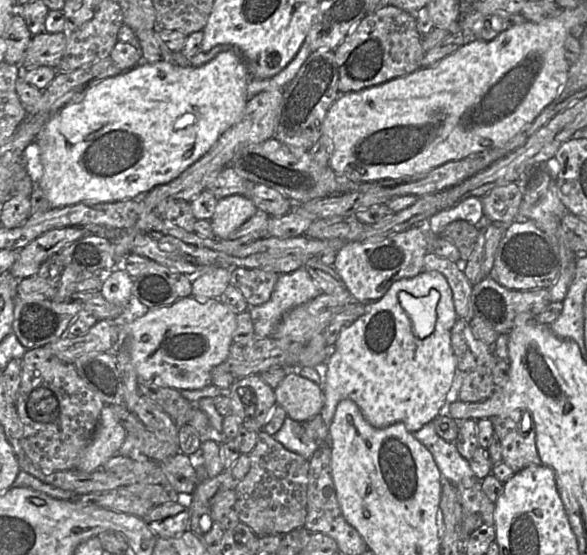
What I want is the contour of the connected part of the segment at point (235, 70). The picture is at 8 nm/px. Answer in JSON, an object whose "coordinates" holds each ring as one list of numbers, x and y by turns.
{"coordinates":[[224,51,218,53,206,64,198,67,182,67,167,61,155,63,142,61,129,70,99,81,85,92,81,101,71,102,61,108,37,135,35,142,40,150,43,175,38,183,35,184,42,188,51,208,74,205,80,202,107,203,139,199,154,187,169,183,177,178,189,166,207,153,219,136,239,119,248,101,247,81,249,75,249,71,246,70,235,51]]}

